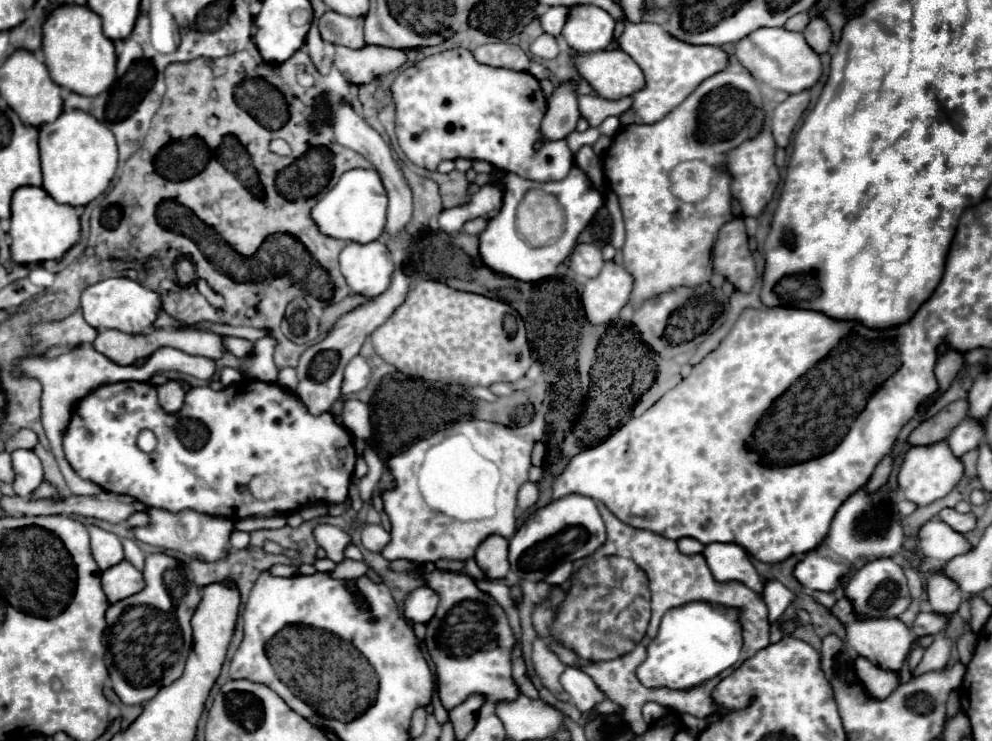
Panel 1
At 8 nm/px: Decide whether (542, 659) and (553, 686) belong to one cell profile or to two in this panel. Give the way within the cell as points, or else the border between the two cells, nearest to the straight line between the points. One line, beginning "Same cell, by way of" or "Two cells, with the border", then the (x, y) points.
Same cell, by way of (547, 673)

